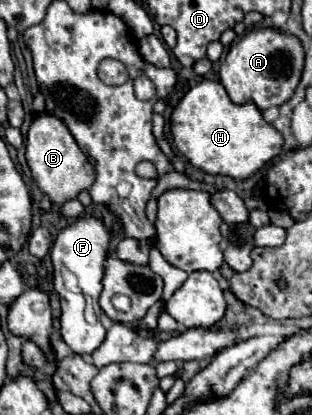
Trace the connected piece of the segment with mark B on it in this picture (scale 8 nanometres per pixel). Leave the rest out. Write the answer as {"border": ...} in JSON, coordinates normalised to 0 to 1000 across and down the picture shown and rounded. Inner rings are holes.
{"border":[[[131,270],[119,284],[106,284],[106,299],[87,318],[80,376],[106,434],[119,439],[131,463],[163,477],[176,501],[196,501],[215,482],[247,477],[253,463],[285,458],[304,439],[304,405],[285,395],[279,376],[253,361],[228,318],[208,308],[208,299],[196,299],[196,289],[157,280],[151,270]]]}

